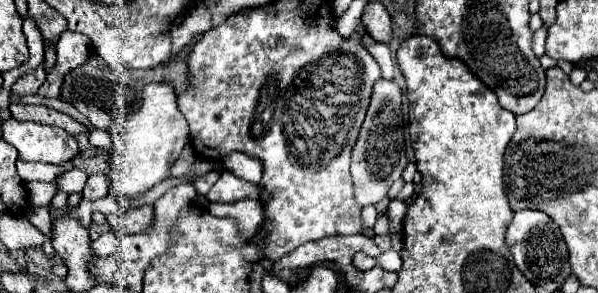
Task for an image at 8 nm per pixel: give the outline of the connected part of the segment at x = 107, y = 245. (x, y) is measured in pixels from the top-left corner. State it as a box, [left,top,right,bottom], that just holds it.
[91,232,117,258]

